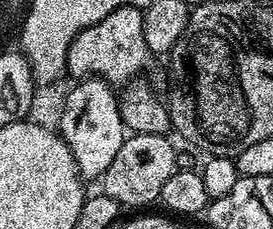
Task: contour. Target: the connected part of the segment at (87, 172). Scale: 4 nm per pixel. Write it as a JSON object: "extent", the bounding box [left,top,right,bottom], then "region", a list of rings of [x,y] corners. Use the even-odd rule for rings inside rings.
{"extent":[58,78,125,177],"region":[[[83,78],[67,96],[63,104],[63,113],[59,116],[58,135],[69,146],[79,169],[80,177],[102,177],[103,171],[117,158],[125,139],[123,119],[119,113],[119,101],[112,85],[102,78]],[[115,92],[115,93],[114,93]]]}

